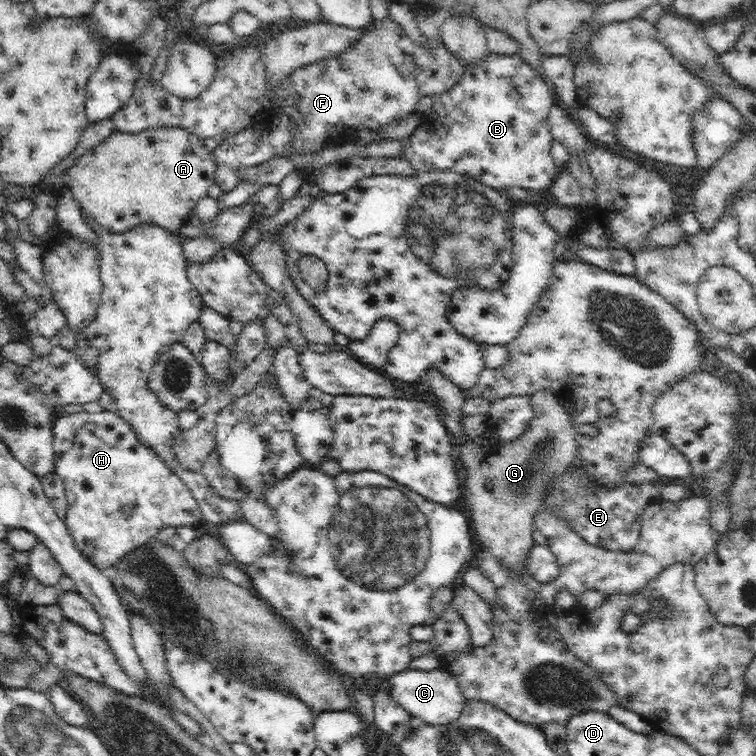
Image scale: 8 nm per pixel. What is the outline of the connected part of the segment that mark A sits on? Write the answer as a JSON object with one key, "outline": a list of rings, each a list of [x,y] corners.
{"outline":[[[158,126],[158,128],[150,128],[148,130],[138,131],[136,134],[129,132],[114,131],[102,144],[94,146],[90,152],[86,152],[84,156],[80,156],[74,166],[66,168],[64,175],[61,177],[61,184],[55,190],[62,190],[62,187],[68,188],[73,194],[74,199],[78,202],[84,217],[96,220],[101,226],[113,234],[124,234],[133,230],[136,226],[142,224],[157,225],[162,229],[172,233],[179,234],[182,226],[185,226],[189,217],[194,213],[196,202],[208,194],[208,189],[215,182],[216,162],[212,152],[209,152],[202,140],[196,136],[189,136],[187,130],[178,128],[177,126]]]}

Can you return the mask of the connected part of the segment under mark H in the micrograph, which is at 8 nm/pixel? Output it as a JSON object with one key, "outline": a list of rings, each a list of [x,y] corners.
{"outline":[[[76,408],[75,410],[71,410],[66,417],[59,417],[58,420],[54,422],[52,436],[55,452],[54,460],[56,464],[55,473],[63,480],[64,492],[68,501],[65,525],[70,536],[74,539],[78,550],[82,551],[82,554],[94,564],[94,566],[102,570],[109,566],[114,567],[120,558],[122,558],[124,554],[128,554],[130,550],[146,547],[150,540],[157,537],[160,528],[164,528],[164,526],[172,526],[174,528],[188,525],[192,526],[203,518],[202,511],[194,495],[192,495],[192,491],[186,486],[186,483],[162,461],[154,449],[151,449],[140,440],[138,434],[136,434],[132,426],[130,426],[130,423],[124,420],[120,414],[106,409],[98,413],[90,413],[83,411],[81,408]]]}

